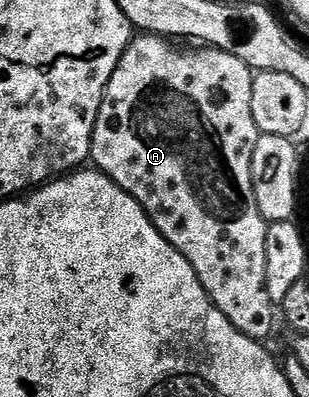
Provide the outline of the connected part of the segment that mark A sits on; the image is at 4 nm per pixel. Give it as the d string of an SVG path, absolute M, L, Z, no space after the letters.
M138 34L130 41L130 45L124 50L116 70L106 87L104 102L100 106L100 114L96 118L96 126L92 134L92 146L90 147L90 160L97 171L102 172L120 190L124 190L148 214L148 218L160 230L160 234L171 244L196 270L196 278L204 286L204 290L210 296L210 301L248 338L259 342L265 341L265 336L274 328L274 316L276 320L276 306L268 298L268 286L266 285L266 243L268 234L266 229L268 221L260 214L260 206L256 206L256 194L252 186L252 154L256 150L256 142L260 135L256 122L252 119L252 82L254 72L240 58L234 54L225 53L224 50L211 46L194 46L191 52L181 52L177 43L171 42L167 37L160 35Z

